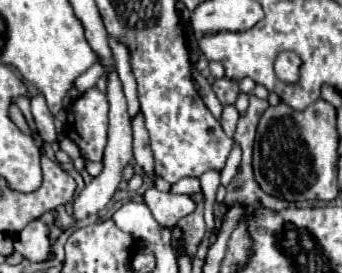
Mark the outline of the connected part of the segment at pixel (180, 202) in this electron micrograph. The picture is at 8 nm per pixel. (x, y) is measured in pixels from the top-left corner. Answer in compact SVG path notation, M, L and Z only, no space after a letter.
M154 186L146 190L144 202L152 210L156 222L162 226L168 226L168 228L176 226L178 220L182 220L184 216L188 216L196 210L196 200L192 196L180 196L180 194L172 194L172 192L164 194L164 192L158 192Z

